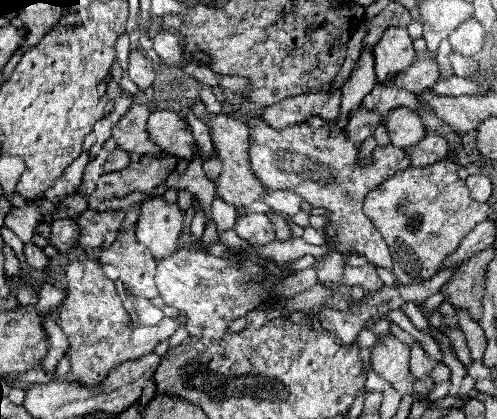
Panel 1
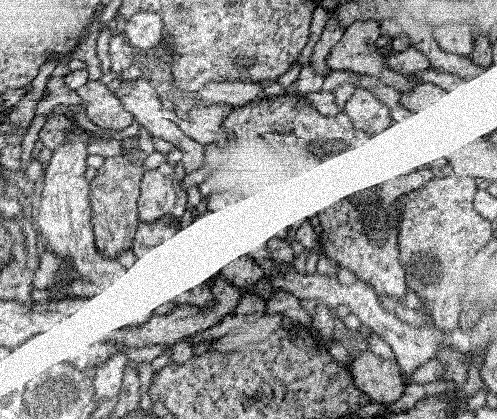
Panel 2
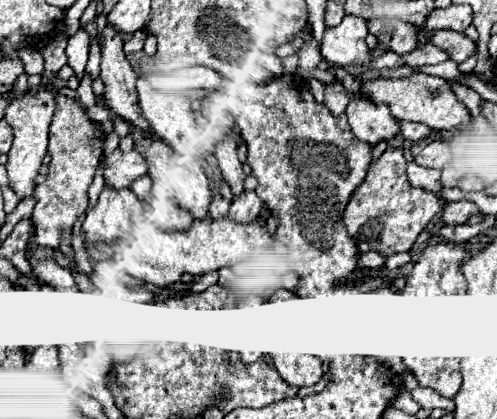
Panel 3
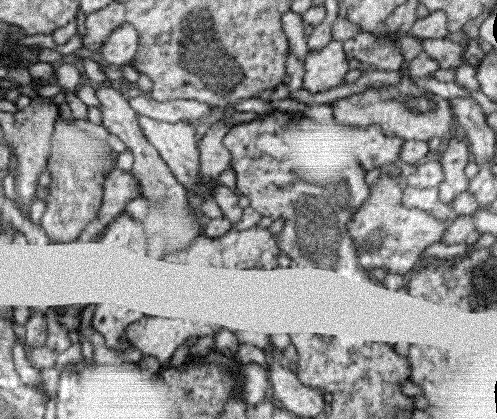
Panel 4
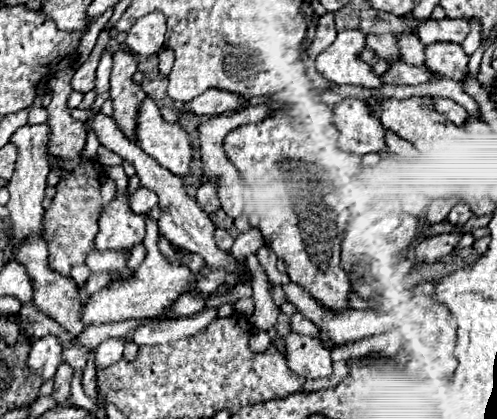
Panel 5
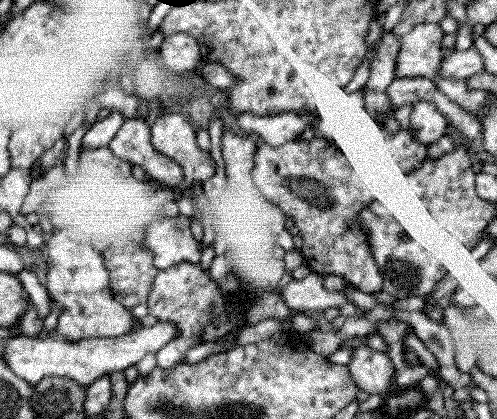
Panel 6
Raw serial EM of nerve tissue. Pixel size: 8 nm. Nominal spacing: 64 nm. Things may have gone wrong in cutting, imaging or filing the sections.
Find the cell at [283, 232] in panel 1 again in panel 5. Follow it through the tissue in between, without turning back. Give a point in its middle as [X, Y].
[208, 200]

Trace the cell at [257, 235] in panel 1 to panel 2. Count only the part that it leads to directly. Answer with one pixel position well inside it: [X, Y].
[281, 251]

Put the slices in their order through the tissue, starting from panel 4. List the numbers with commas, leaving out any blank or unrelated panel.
4, 3, 5, 2, 6, 1

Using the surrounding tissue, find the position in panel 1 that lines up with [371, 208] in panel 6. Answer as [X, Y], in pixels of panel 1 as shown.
[384, 194]

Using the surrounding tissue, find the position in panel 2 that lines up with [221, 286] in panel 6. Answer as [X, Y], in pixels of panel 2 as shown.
[236, 279]

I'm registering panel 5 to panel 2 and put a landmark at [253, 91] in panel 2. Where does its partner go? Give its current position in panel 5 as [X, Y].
[254, 102]

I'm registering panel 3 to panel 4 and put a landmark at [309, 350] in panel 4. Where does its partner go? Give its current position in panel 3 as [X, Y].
[306, 270]

